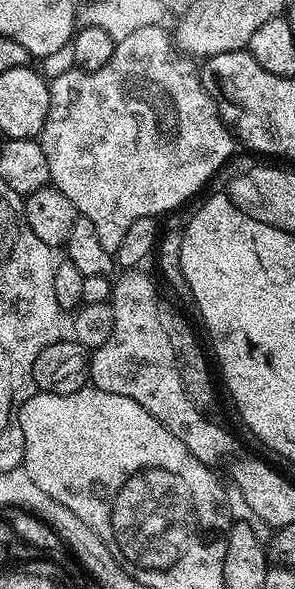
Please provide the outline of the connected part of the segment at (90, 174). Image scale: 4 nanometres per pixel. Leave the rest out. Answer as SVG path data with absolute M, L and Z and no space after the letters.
M160 26L136 28L136 32L115 41L112 60L108 60L108 64L104 64L104 68L96 68L95 70L69 68L70 70L64 71L63 74L56 75L54 82L52 78L49 83L50 107L40 135L40 141L44 156L50 165L53 185L57 186L60 192L64 192L64 196L68 196L68 200L72 200L72 204L85 221L87 218L94 225L95 232L93 231L93 233L96 235L96 241L108 252L116 252L121 248L126 235L141 223L138 222L141 218L150 218L153 214L164 213L163 215L165 215L167 212L177 211L181 207L178 206L181 202L188 201L217 172L218 165L221 164L222 157L226 154L224 147L213 146L209 142L210 125L216 122L216 118L211 113L210 97L206 95L206 89L202 87L199 67L178 49L172 41L171 35L166 33L167 31Z

